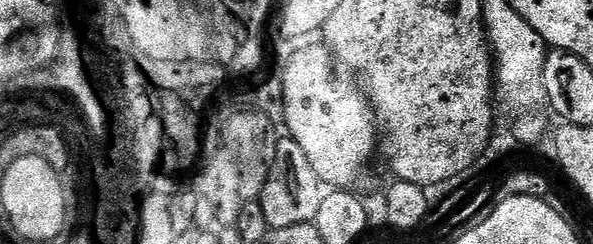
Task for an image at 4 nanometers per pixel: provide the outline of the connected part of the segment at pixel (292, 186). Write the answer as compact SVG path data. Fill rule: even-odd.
M282 139L277 146L277 159L269 171L269 180L259 197L263 218L267 218L270 228L314 223L325 210L325 184L326 177L322 176L307 150L303 150L303 146L295 139Z

